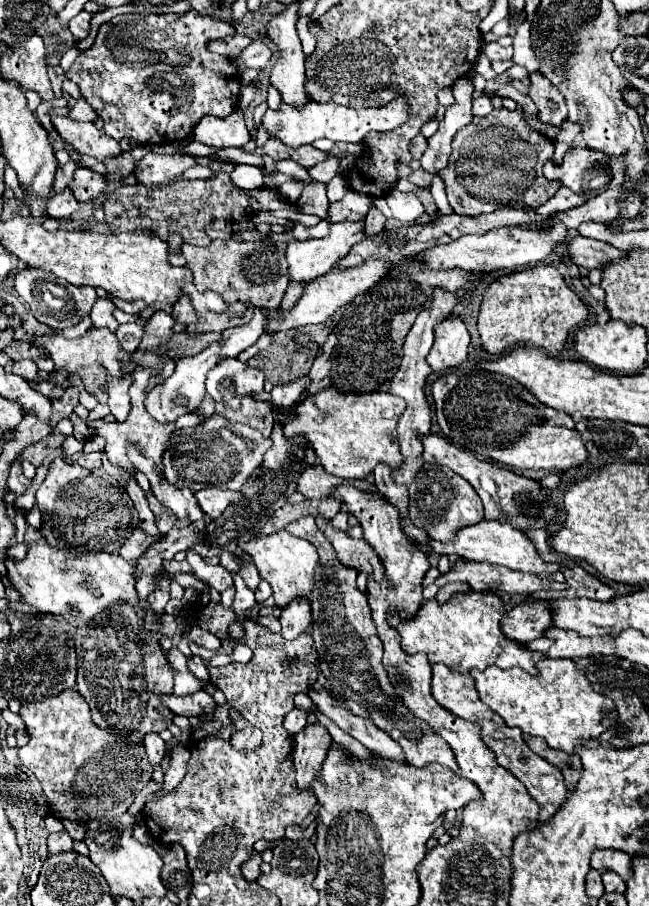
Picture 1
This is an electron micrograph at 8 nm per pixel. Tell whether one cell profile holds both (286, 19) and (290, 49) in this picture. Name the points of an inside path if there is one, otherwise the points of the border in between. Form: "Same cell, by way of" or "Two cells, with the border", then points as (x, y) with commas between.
Same cell, by way of (285, 34)

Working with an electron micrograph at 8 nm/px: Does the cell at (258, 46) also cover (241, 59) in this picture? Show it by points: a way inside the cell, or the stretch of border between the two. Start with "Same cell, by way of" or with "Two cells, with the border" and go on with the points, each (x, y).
Same cell, by way of (249, 53)

